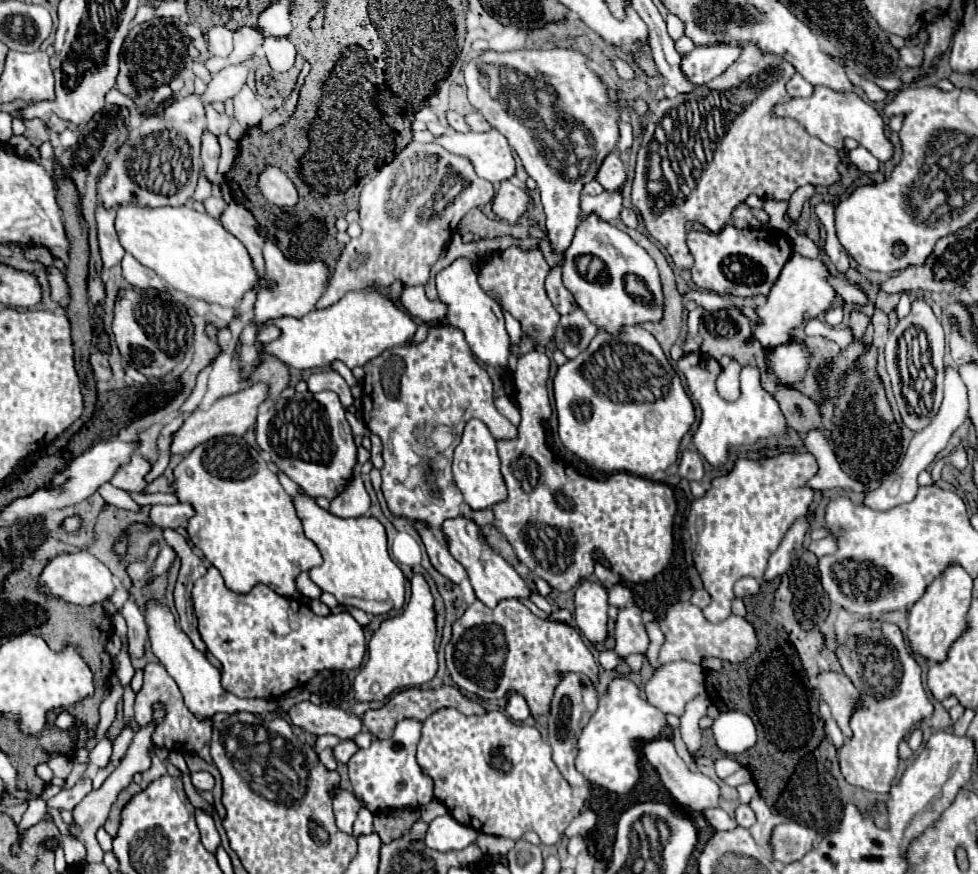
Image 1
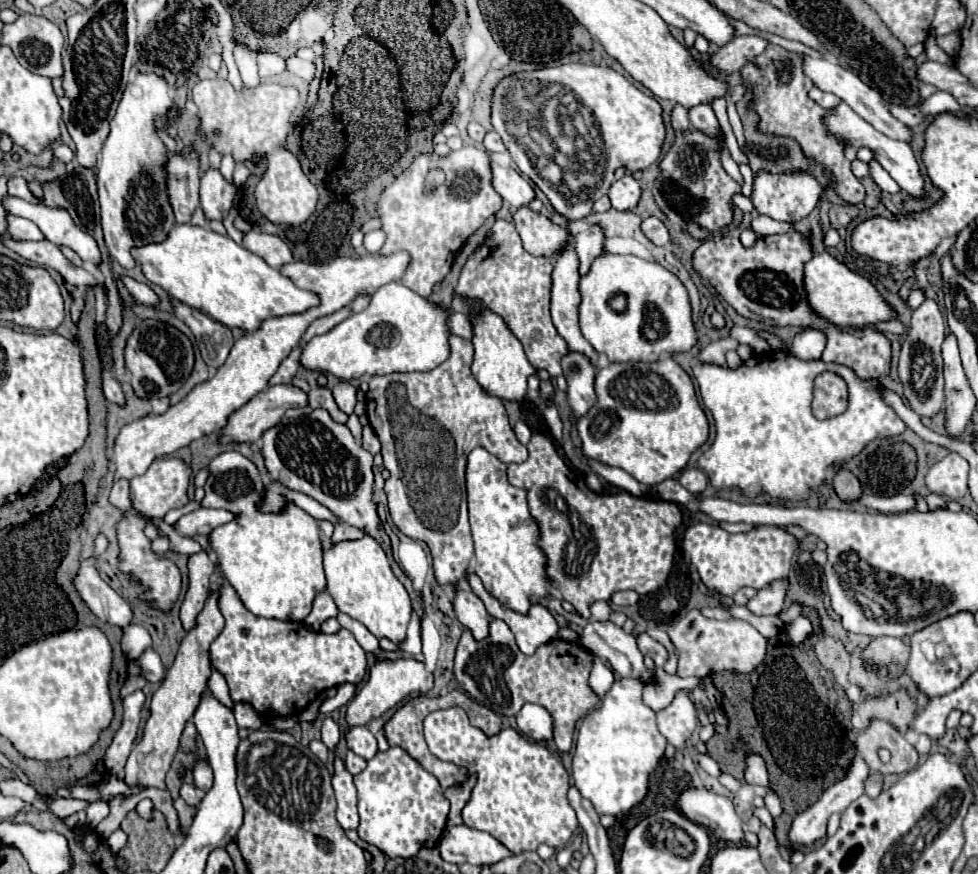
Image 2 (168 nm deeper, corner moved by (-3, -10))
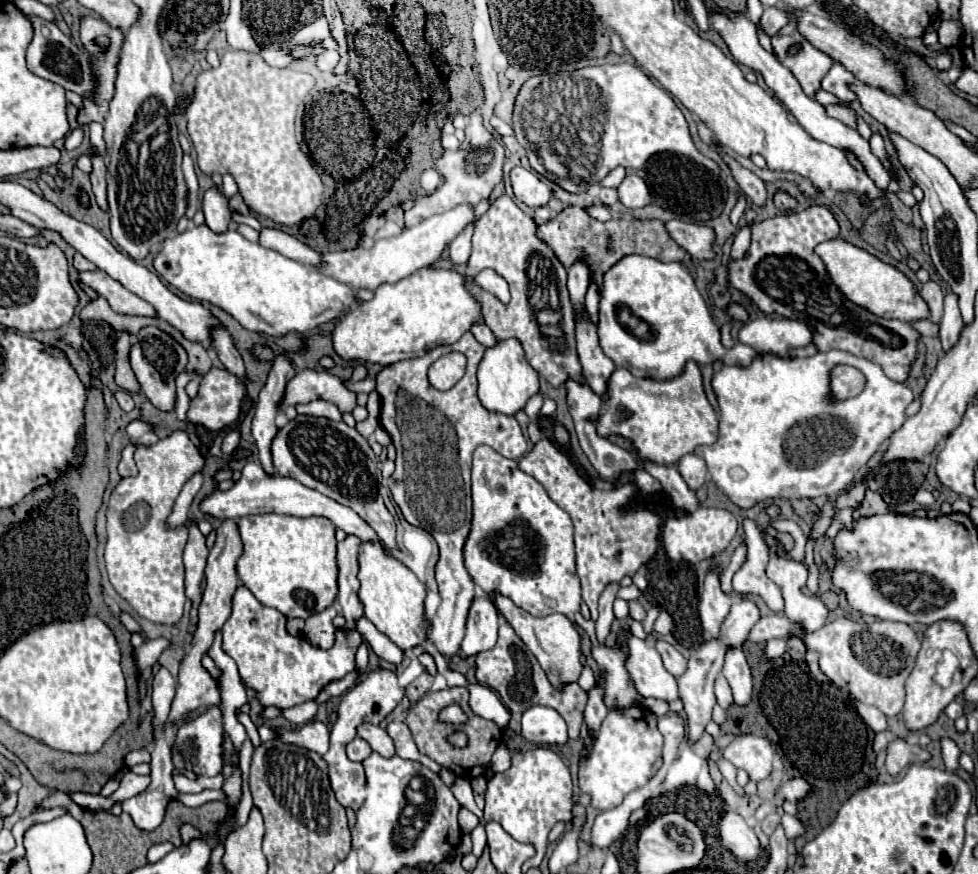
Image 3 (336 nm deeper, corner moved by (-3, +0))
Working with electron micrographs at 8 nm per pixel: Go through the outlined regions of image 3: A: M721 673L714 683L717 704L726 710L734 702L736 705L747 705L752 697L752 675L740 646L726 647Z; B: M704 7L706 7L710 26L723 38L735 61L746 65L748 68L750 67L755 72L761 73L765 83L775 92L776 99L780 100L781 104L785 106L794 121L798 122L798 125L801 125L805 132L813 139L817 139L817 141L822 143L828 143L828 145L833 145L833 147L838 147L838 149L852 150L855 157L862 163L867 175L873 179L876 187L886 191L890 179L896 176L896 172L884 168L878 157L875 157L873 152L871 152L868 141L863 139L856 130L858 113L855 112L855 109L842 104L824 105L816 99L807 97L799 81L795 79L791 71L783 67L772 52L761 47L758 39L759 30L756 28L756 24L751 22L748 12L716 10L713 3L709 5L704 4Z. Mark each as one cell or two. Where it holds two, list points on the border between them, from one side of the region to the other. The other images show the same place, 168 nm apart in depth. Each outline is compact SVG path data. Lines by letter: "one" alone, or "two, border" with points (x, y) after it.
A: two, border (722, 675), (728, 682), (734, 701)
B: two, border (824, 105), (824, 110), (829, 116), (833, 116), (846, 126), (855, 129)

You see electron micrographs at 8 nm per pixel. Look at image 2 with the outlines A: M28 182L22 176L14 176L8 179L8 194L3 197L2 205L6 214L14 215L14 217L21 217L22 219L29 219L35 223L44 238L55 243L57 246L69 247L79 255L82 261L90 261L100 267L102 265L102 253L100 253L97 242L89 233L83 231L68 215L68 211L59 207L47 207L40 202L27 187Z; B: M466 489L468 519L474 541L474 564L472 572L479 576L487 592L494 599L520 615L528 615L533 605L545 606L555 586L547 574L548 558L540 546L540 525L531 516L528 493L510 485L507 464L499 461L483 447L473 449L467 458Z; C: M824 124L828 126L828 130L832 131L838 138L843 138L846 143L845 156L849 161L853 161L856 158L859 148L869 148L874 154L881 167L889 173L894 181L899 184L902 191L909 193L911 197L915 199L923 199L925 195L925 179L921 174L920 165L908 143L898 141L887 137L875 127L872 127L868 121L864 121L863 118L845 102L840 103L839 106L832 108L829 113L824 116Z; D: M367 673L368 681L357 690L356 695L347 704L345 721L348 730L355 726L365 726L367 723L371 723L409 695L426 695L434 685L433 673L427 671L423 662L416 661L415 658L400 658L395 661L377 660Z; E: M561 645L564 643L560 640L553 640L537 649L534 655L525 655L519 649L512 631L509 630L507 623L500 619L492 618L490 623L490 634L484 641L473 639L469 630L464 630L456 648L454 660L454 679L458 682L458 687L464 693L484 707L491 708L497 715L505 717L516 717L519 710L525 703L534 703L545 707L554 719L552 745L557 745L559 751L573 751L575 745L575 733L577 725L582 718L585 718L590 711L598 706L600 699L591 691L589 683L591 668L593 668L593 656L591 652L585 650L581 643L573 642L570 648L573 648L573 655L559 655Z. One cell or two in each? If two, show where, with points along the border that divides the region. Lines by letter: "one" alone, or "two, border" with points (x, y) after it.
A: two, border (8, 195), (19, 196), (31, 202), (39, 202)
B: one
C: one
D: one
E: one

